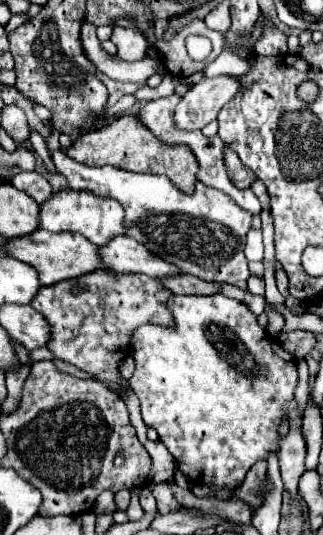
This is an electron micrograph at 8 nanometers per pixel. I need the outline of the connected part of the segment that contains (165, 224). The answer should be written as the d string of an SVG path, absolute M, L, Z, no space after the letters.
M53 151L53 163L57 171L65 175L69 189L91 191L97 197L119 201L125 209L125 235L149 247L149 251L153 251L153 255L159 259L175 263L175 267L181 267L183 273L195 275L203 281L231 283L245 289L249 269L243 247L253 215L243 211L223 191L205 187L201 181L197 181L195 193L187 195L177 191L177 187L173 187L165 175L129 173L113 165L87 167L63 151Z

